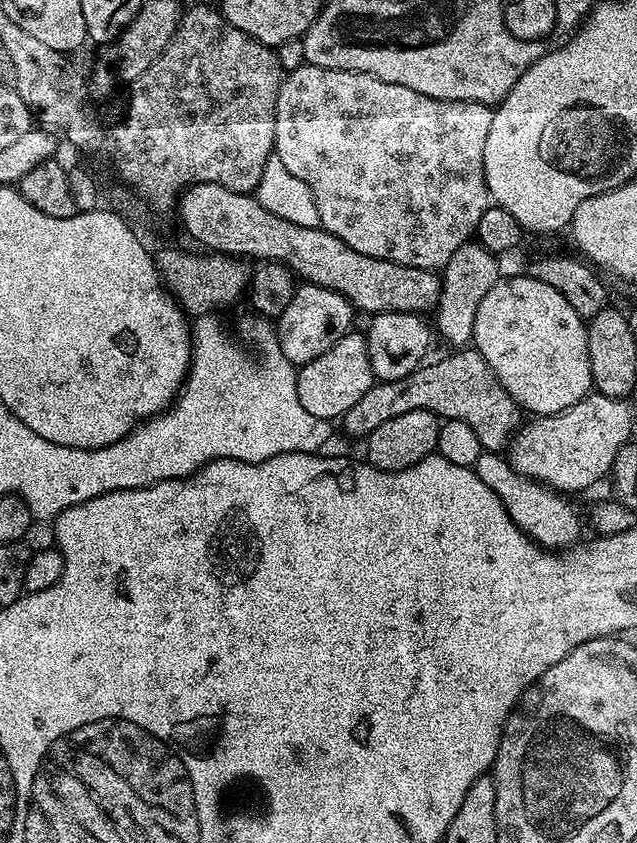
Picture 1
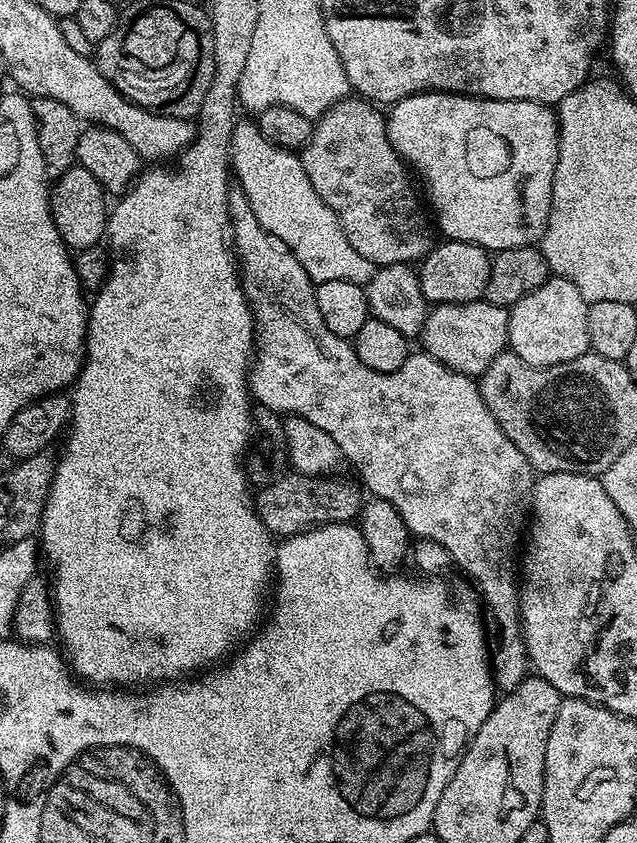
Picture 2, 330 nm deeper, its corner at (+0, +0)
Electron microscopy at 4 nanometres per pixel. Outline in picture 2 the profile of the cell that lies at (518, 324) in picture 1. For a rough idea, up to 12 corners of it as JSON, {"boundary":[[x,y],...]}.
{"boundary":[[553,275],[508,313],[530,366],[589,351],[588,301]]}

